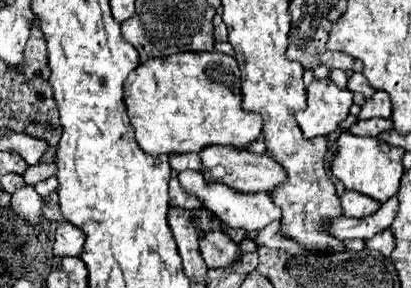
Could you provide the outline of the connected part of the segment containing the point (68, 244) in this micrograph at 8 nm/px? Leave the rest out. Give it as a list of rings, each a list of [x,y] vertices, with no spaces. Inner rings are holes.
[[[61,223],[57,233],[55,233],[53,255],[55,257],[79,255],[83,243],[85,243],[85,233],[79,227],[73,227],[71,223]]]

